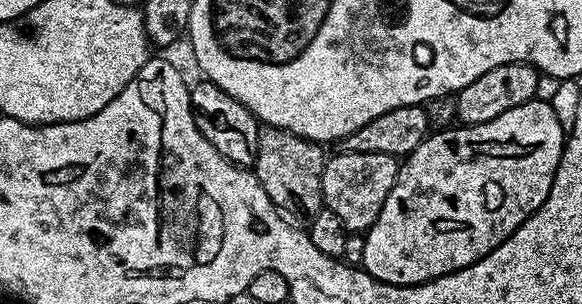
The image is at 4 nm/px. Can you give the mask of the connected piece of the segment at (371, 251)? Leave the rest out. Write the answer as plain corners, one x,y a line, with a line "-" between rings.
535,99
522,106
514,106
514,110
506,110
506,114
498,114
498,118
490,118
490,122
453,126
433,131
428,135
409,156
403,157
398,170
398,178
394,182
390,194
386,194
386,202
382,206
374,226
368,229
364,237
366,242
362,265
364,271
387,284
400,284
401,286
425,284
427,280
457,272
478,262
483,256
494,251
499,244
506,242
506,238
510,238
510,234
514,234
514,230
518,230
518,226
522,226
522,222
526,222
526,218
530,218
530,214
534,214
538,210
538,206
542,206
542,202
546,202
546,194
550,194
554,174
560,165
560,159
564,153
566,128
565,125
564,128
560,125
560,116
552,107
553,105
547,100

